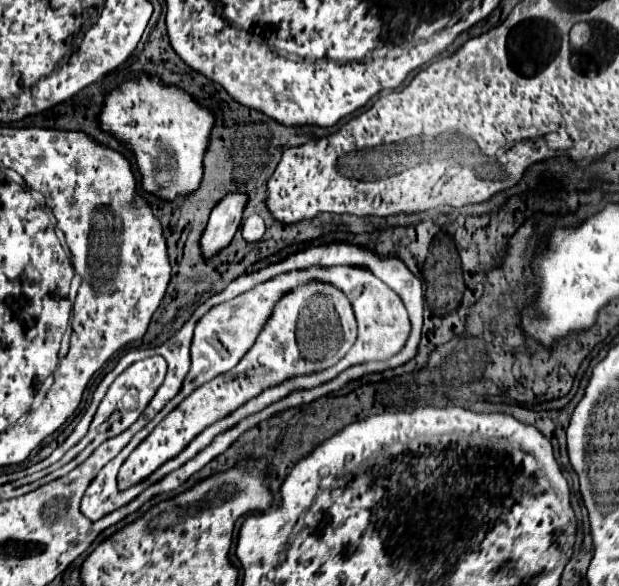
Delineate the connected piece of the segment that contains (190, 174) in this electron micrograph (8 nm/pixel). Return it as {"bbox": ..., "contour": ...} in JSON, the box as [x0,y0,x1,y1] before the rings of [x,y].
{"bbox":[99,75,215,201],"contour":[[[143,75],[137,81],[125,81],[105,97],[99,121],[103,131],[113,133],[135,153],[145,191],[171,201],[177,195],[187,195],[199,187],[203,153],[207,149],[211,121],[215,119],[213,113],[195,103],[191,95],[163,87],[159,79]]]}

